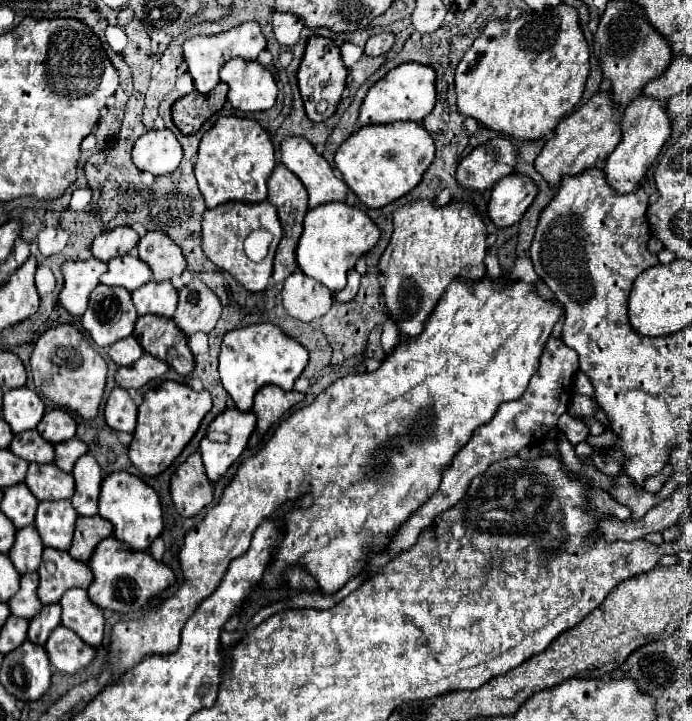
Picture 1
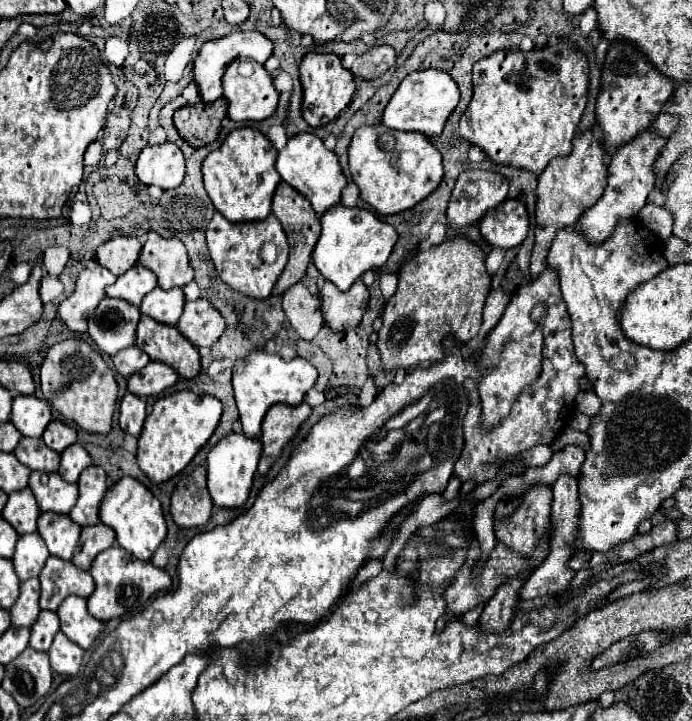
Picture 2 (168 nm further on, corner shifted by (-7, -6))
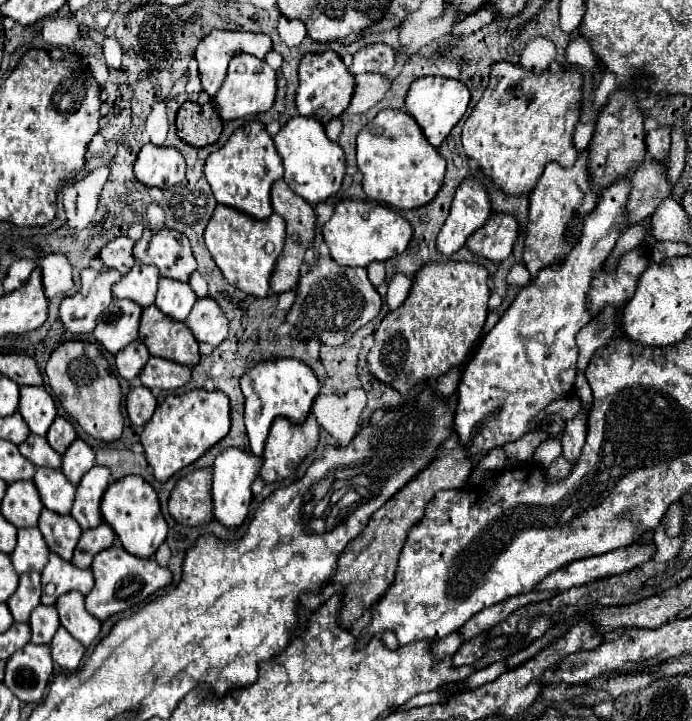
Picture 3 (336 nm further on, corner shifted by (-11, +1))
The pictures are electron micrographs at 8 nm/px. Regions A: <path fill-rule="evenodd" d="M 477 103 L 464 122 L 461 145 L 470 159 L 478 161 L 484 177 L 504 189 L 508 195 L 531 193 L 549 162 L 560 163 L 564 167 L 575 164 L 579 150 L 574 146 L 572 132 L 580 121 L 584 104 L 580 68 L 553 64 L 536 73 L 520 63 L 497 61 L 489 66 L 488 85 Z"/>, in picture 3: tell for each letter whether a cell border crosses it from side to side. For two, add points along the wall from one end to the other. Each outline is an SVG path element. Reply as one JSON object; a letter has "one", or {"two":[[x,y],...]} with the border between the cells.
{"A":"one"}

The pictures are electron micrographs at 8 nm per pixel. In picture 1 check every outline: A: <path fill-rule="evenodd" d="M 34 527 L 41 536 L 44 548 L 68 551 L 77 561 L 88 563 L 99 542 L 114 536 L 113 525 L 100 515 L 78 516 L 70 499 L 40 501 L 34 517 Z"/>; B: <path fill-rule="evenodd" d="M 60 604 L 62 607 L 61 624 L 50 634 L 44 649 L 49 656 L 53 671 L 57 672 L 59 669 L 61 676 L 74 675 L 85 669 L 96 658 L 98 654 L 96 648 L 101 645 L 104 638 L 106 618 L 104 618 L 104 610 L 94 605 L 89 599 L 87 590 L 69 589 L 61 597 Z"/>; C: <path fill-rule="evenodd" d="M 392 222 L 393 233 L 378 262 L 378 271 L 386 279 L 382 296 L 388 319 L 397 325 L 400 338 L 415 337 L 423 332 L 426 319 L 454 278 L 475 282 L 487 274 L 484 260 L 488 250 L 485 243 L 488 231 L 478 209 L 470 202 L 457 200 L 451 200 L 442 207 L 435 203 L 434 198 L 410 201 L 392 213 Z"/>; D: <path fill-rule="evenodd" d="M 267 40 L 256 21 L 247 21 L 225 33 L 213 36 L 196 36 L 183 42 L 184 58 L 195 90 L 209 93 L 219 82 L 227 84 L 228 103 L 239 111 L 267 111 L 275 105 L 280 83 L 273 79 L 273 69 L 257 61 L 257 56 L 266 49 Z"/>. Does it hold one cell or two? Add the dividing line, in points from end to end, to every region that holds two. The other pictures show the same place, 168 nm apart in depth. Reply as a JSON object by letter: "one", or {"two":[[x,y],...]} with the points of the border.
{"A":{"two":[[78,516],[73,533],[68,550]]},"B":{"two":[[61,624],[70,628],[95,648]]},"C":"one","D":{"two":[[256,60],[247,60],[239,57],[231,58],[219,70],[220,81]]}}

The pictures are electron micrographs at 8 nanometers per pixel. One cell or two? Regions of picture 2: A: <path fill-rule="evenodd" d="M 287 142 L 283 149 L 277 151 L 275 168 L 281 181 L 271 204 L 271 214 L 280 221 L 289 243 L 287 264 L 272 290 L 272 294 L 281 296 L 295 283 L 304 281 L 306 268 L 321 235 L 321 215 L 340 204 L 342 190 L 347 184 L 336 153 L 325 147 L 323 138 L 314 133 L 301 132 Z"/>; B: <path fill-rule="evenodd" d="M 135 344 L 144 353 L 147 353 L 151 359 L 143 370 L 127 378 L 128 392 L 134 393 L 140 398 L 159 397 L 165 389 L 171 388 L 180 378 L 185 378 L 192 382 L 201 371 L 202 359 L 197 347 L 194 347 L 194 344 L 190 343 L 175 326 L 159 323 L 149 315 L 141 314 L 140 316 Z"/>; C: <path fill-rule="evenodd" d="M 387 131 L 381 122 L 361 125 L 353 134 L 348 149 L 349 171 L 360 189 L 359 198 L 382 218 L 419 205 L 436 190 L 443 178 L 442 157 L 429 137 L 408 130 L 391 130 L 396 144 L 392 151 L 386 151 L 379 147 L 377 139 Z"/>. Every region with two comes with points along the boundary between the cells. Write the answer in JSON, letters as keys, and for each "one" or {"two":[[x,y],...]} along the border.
{"A":{"two":[[281,180],[297,191],[320,218]]},"B":{"two":[[151,360],[159,360],[171,366],[177,372],[179,378]]},"C":"one"}

